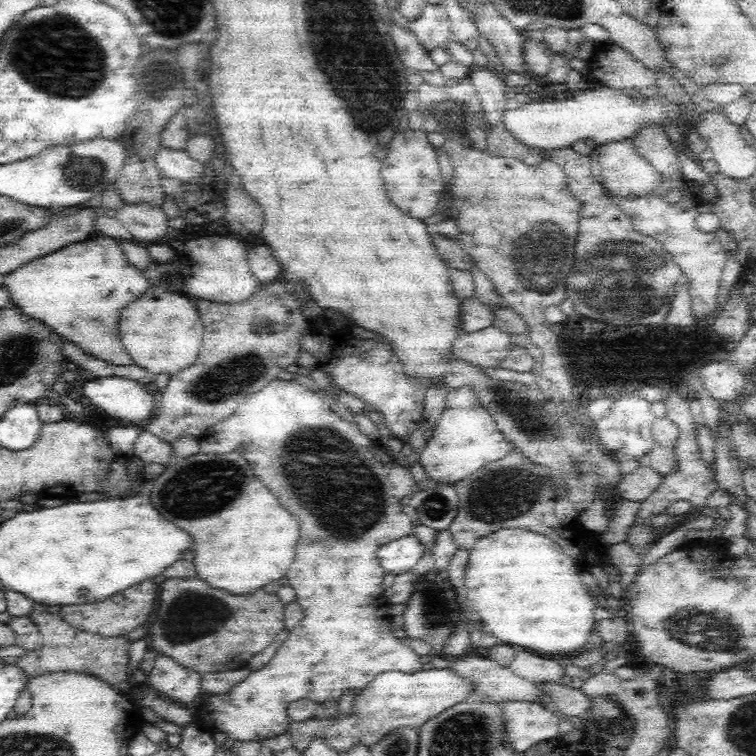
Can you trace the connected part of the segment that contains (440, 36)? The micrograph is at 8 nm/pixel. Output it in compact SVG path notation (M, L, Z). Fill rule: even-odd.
M426 5L420 18L410 21L409 30L427 53L451 38L450 21L443 5Z

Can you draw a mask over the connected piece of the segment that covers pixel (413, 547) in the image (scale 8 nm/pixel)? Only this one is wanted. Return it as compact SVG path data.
M409 532L408 535L397 539L390 544L384 544L378 552L380 566L387 573L395 575L412 570L426 552L419 538Z

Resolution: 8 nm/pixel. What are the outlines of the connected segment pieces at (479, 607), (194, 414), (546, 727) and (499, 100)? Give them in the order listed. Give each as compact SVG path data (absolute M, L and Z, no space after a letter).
M498 529L485 537L478 540L474 549L470 550L468 562L465 568L464 584L466 589L465 598L463 604L465 608L469 610L473 616L480 616L480 621L484 622L484 626L488 632L488 635L496 636L498 642L503 645L510 645L515 648L522 648L526 651L534 652L535 654L540 654L541 656L550 656L554 658L572 656L576 653L584 644L588 643L590 640L590 635L595 633L595 623L594 623L594 608L596 608L596 600L594 604L594 596L588 594L586 586L576 580L578 576L578 568L574 566L574 560L564 552L558 544L554 544L548 536L544 534L538 534L533 530L528 529Z
M281 280L270 283L256 291L248 300L237 303L215 303L206 299L192 298L203 322L202 344L193 365L173 374L166 388L157 394L155 416L144 426L145 431L158 436L165 442L176 442L187 436L199 439L212 426L229 418L236 408L253 392L262 390L289 364L297 362L302 351L300 343L309 328L308 319L300 311L300 304L292 295L290 286Z
M504 702L505 742L514 752L522 752L537 742L559 733L560 719L548 707L536 702Z
M489 67L474 68L468 78L478 90L485 122L492 126L502 123L508 99L503 78L498 70Z

